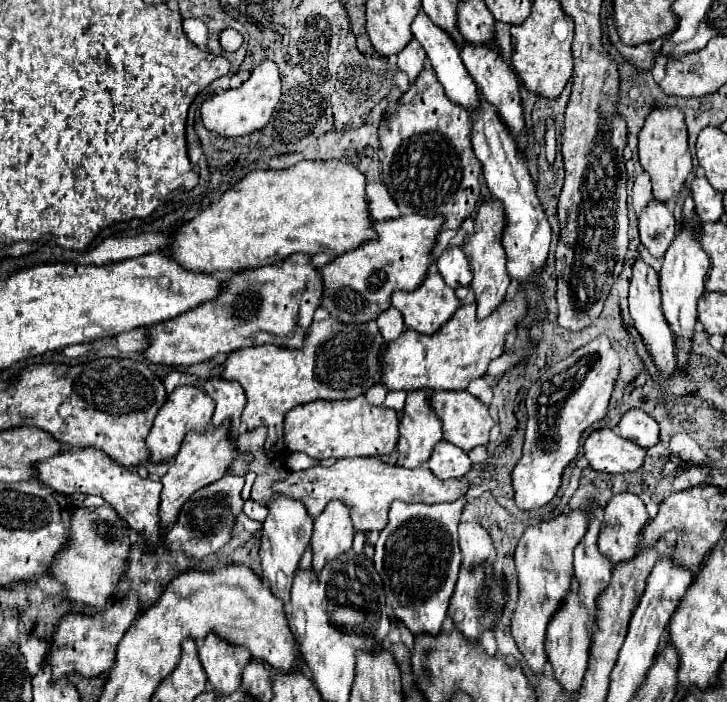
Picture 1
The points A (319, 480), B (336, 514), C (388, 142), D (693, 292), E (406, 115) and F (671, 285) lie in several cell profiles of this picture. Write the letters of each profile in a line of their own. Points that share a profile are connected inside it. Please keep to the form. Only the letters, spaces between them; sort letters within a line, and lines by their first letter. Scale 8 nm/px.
A
B
C E
D F

